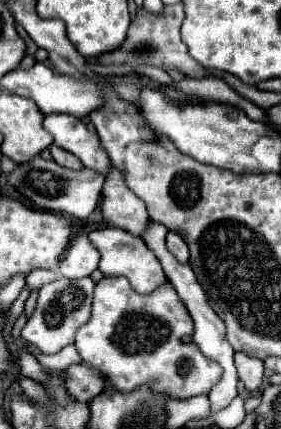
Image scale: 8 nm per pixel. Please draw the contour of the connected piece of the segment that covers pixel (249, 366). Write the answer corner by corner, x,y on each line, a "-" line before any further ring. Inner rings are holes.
236,353
236,369
238,369
238,379
244,383
246,391
258,391
262,385
262,375
264,375
264,363
262,359
248,357
246,353

